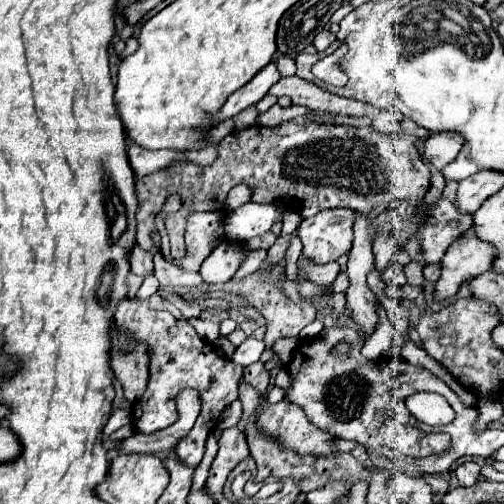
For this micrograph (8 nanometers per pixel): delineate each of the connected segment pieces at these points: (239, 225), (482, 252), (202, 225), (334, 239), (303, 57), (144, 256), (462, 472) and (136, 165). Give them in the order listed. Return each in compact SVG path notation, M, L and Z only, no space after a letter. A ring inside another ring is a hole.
M245 203L227 215L225 235L231 241L261 237L269 233L277 221L283 221L285 213L289 213L289 209L275 203Z
M471 227L467 233L463 233L445 253L441 261L441 277L435 287L437 299L453 297L463 281L469 281L485 271L491 269L493 261L497 257L497 249L487 241L481 241Z
M219 211L191 214L185 235L189 253L183 261L173 261L173 263L183 271L199 273L203 259L219 245L221 237L223 237L223 223Z
M329 209L303 219L299 237L303 241L303 257L315 265L337 261L351 249L351 211Z
M299 53L297 55L297 75L299 77L303 77L303 79L309 79L309 81L315 81L317 85L325 85L325 83L319 83L319 79L315 79L313 77L313 73L311 73L311 65L315 63L315 61L319 61L323 55L321 53L317 53L317 55L309 55L309 53Z
M135 249L131 251L131 267L133 267L133 273L139 275L139 277L149 277L153 275L153 257L151 253L143 251L143 249Z
M467 461L467 463L463 463L463 465L459 465L459 467L455 469L455 475L457 475L457 479L459 479L459 483L461 483L463 487L469 487L469 485L475 485L475 483L477 483L479 471L481 471L481 465L479 465L479 463Z
M129 143L129 161L131 161L131 167L135 171L137 177L145 177L153 171L159 171L167 165L171 165L173 161L185 161L183 159L183 151L171 151L171 149L163 149L163 151L145 151L145 149L139 149L135 143Z

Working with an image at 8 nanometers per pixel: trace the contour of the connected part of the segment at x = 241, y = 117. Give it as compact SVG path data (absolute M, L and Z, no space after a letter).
M255 104L251 105L233 117L233 120L235 121L235 129L237 128L238 130L243 130L249 126L254 125L257 116L258 112L256 110Z

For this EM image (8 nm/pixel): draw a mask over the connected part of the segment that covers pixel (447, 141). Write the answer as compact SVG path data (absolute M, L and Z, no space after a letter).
M455 131L431 133L425 143L425 155L437 169L443 169L459 155L461 147L463 147L461 133L455 133Z

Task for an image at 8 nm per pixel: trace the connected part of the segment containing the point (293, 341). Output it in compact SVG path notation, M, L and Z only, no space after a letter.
M283 337L283 339L277 339L275 345L273 345L273 353L277 353L281 359L283 359L283 367L287 367L287 361L291 359L291 353L295 351L295 345L297 345L297 337Z

